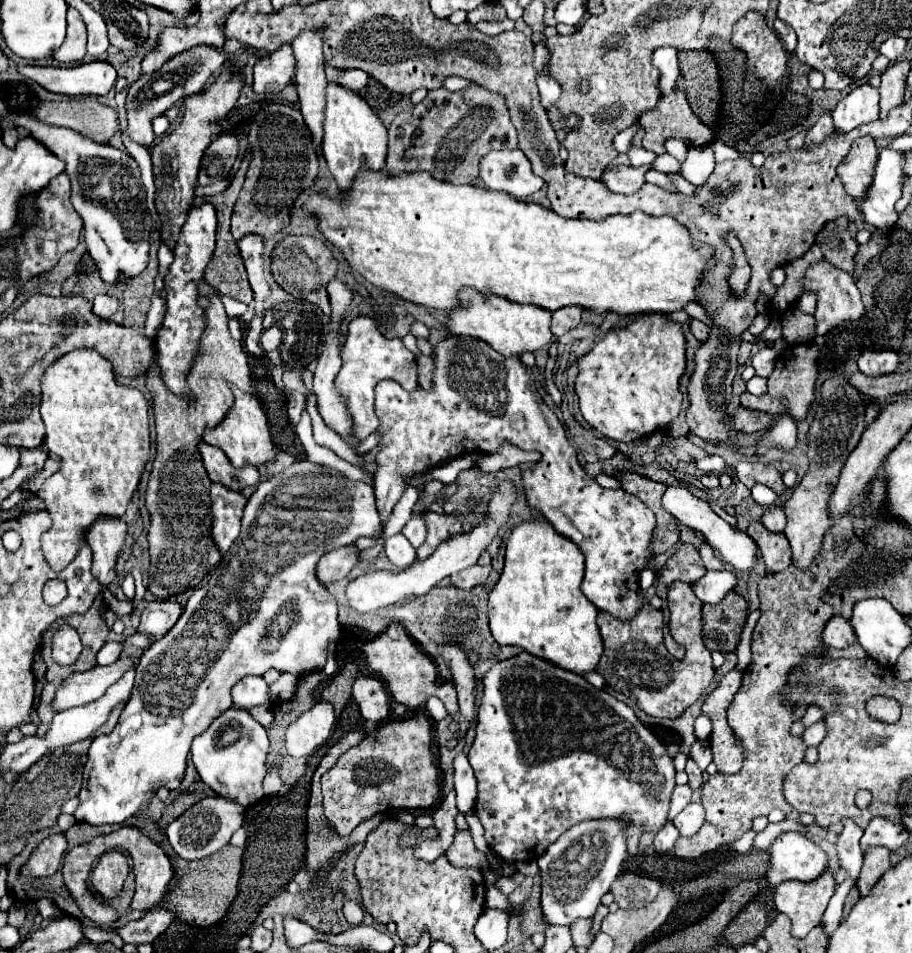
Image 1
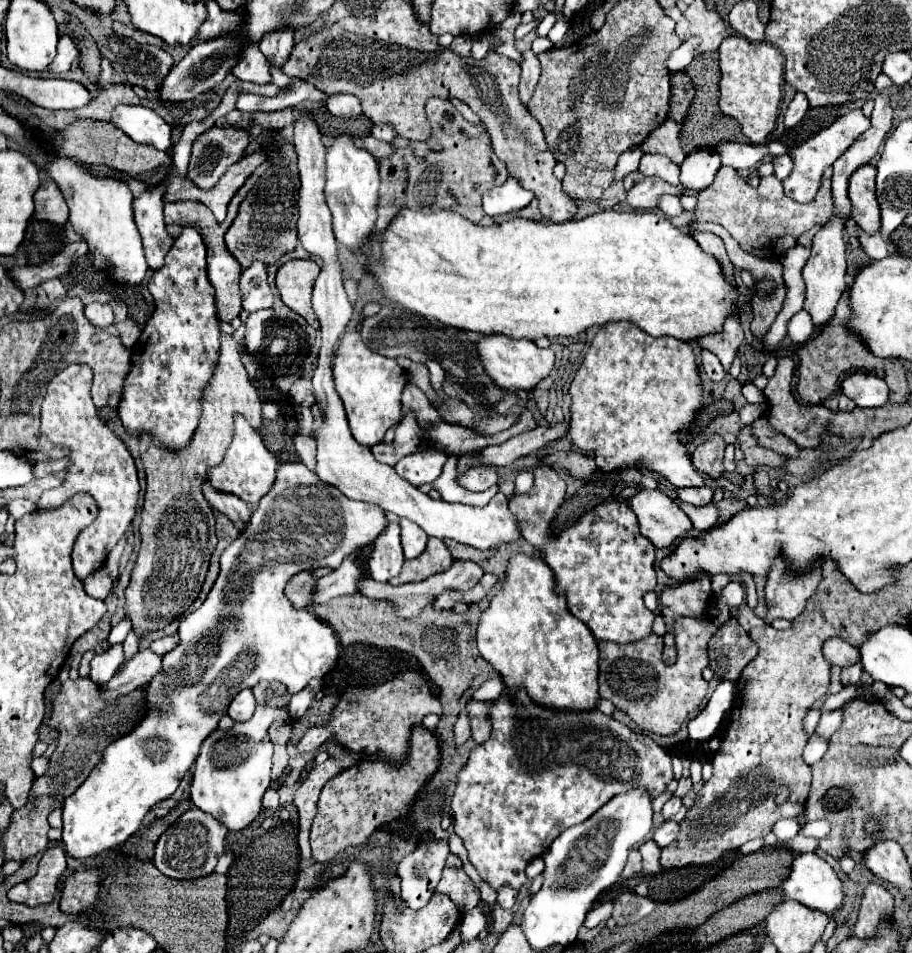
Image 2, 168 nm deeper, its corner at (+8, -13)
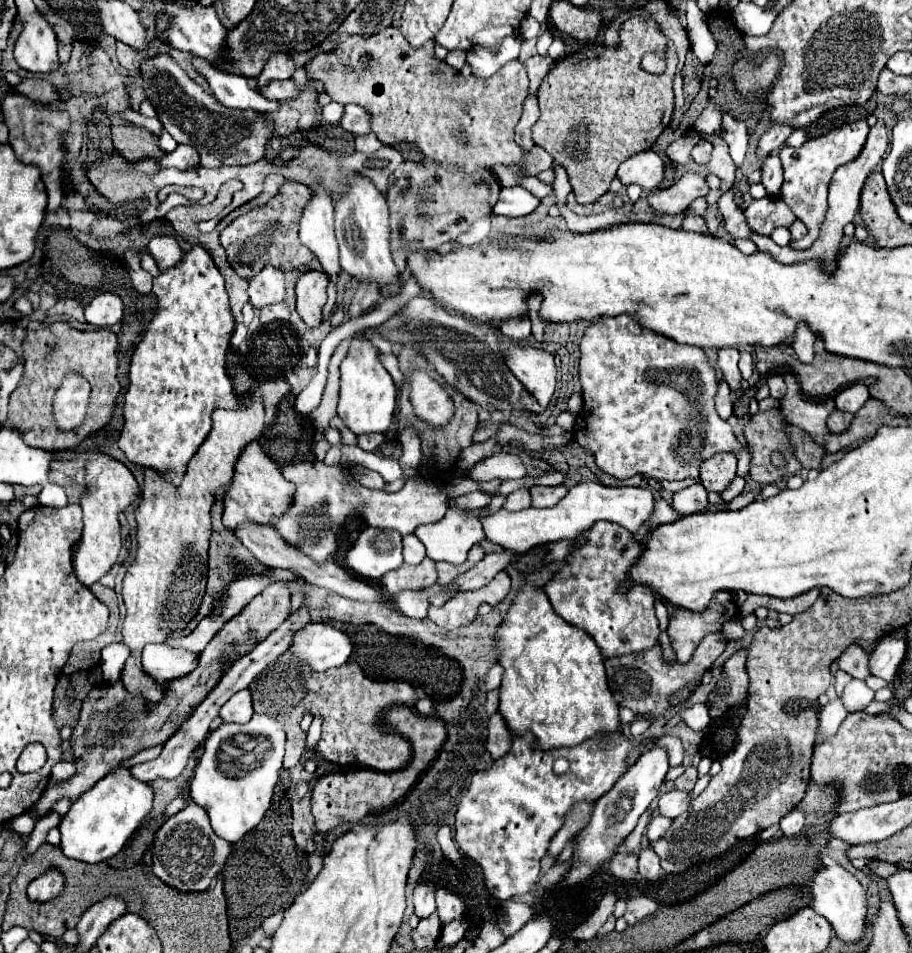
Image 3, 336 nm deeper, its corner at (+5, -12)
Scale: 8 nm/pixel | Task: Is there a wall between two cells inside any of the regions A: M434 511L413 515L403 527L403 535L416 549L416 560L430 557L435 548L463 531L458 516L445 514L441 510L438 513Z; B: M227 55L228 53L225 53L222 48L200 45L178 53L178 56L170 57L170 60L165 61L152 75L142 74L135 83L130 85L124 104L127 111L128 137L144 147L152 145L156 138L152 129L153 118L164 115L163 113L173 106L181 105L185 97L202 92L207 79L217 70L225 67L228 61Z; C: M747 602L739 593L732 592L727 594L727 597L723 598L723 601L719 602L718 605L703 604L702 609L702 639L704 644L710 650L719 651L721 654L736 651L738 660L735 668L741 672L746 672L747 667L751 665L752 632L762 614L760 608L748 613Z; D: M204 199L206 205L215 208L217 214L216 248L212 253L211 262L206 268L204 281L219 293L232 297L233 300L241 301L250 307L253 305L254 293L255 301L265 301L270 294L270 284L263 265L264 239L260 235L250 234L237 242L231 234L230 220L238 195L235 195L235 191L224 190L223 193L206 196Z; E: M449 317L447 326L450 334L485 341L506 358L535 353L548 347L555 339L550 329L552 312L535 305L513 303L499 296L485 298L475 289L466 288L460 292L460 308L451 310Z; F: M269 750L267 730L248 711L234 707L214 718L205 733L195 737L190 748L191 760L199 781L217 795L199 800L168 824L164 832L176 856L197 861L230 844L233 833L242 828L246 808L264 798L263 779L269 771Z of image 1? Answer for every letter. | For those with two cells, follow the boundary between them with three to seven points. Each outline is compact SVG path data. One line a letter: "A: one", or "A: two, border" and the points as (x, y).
A: two, border (424, 514), (427, 532), (424, 541), (417, 549)
B: one
C: two, border (748, 613), (746, 622), (740, 631), (740, 639), (735, 650)
D: two, border (238, 242), (239, 254), (253, 293)
E: one
F: two, border (216, 796), (223, 796), (226, 799), (241, 804), (245, 808)

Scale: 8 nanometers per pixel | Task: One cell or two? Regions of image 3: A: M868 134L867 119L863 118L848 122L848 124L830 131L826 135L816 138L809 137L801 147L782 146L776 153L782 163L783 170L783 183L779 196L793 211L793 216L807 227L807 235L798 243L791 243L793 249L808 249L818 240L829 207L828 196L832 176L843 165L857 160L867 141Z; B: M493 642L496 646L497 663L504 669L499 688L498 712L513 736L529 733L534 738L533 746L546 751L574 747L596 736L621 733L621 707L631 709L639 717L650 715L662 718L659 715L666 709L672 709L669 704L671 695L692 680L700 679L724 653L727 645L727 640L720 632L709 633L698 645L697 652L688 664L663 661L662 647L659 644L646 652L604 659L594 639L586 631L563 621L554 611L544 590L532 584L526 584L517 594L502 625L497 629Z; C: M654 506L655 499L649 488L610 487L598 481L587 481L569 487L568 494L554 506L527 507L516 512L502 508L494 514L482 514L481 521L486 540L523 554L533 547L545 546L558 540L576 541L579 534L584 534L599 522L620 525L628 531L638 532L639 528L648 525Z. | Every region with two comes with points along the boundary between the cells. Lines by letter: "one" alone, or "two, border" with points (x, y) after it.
A: one
B: two, border (605, 659), (603, 667), (609, 691), (620, 707)
C: one

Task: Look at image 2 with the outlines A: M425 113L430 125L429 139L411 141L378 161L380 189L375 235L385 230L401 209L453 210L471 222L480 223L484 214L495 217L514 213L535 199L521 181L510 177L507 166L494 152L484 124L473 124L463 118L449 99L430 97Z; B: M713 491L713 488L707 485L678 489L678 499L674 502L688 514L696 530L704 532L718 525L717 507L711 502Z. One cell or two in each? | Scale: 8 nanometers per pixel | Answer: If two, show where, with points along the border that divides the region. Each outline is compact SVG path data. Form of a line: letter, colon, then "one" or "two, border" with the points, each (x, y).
A: two, border (509, 177), (497, 185), (487, 188), (481, 194), (481, 206), (484, 213)
B: two, border (677, 500), (682, 500), (695, 506), (711, 503)

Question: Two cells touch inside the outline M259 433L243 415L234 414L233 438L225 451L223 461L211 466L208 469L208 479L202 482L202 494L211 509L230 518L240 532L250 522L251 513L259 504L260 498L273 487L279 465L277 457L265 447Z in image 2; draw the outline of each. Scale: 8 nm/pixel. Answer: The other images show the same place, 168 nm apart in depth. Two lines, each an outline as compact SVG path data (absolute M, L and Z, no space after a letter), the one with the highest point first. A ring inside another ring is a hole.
M234 414L233 438L225 451L223 461L208 469L208 480L216 490L236 494L252 509L255 509L260 498L273 487L279 465L277 457L265 447L259 433L243 415Z
M204 479L202 482L202 494L211 509L218 510L230 518L238 531L244 530L244 527L250 522L253 509L236 494L216 490L208 479Z

